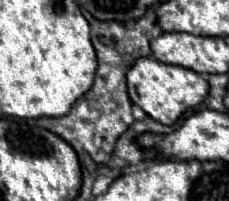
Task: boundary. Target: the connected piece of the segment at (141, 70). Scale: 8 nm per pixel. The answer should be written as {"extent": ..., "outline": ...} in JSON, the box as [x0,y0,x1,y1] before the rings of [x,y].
{"extent":[128,56,210,126],"outline":[[[152,56],[136,60],[136,64],[128,72],[128,94],[134,104],[138,104],[150,118],[158,120],[160,124],[172,126],[178,122],[178,118],[188,110],[204,102],[206,94],[210,90],[208,80],[204,80],[198,72],[182,68],[182,66],[172,66],[172,64],[162,64]]]}

